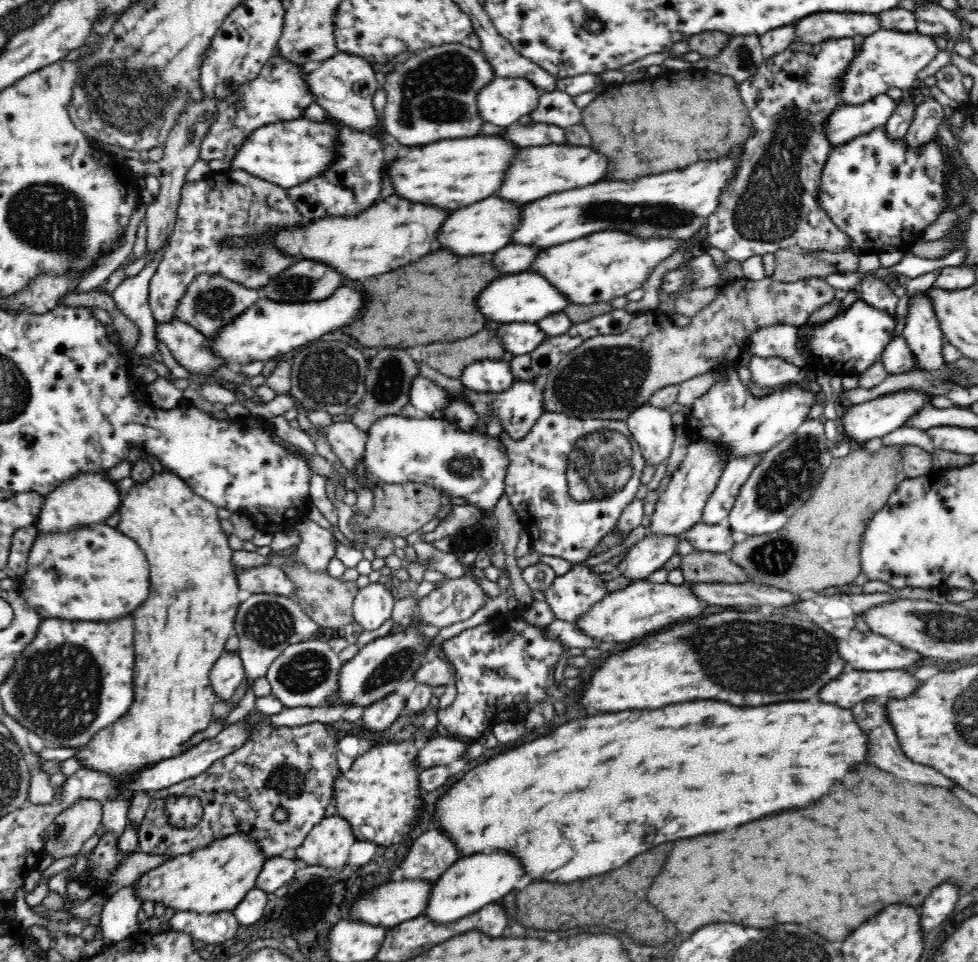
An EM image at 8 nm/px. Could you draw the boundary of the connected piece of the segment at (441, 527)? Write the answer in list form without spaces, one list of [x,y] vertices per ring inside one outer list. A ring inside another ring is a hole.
[[[468,504],[452,506],[448,516],[432,532],[427,532],[422,538],[425,542],[431,543],[453,533],[463,527],[476,525],[480,519],[480,512],[475,506]]]

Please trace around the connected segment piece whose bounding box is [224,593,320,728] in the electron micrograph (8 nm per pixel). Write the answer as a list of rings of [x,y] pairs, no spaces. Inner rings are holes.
[[[251,594],[244,602],[240,603],[235,622],[235,632],[239,638],[237,652],[245,668],[246,692],[238,706],[231,710],[224,721],[224,728],[238,723],[255,708],[257,698],[253,691],[256,679],[266,676],[270,665],[289,644],[309,641],[320,628],[303,610],[303,607],[294,599],[276,594]]]

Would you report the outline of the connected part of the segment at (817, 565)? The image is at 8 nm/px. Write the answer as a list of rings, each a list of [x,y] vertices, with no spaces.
[[[864,444],[856,445],[856,447],[850,451],[847,456],[841,458],[834,458],[830,466],[826,469],[823,474],[823,478],[818,484],[817,488],[812,490],[812,494],[808,500],[787,520],[787,523],[780,528],[779,531],[771,532],[770,534],[756,535],[756,536],[745,536],[741,540],[738,540],[736,544],[729,551],[729,555],[732,557],[734,563],[741,566],[749,576],[749,580],[752,583],[766,584],[779,588],[780,590],[788,590],[794,594],[800,595],[813,595],[820,593],[824,588],[830,588],[830,586],[842,586],[843,584],[850,584],[860,574],[860,557],[858,557],[858,546],[860,546],[860,540],[862,540],[862,534],[868,521],[878,512],[888,500],[888,497],[904,480],[903,468],[903,450],[905,446],[900,445],[884,445],[876,450],[870,451]]]

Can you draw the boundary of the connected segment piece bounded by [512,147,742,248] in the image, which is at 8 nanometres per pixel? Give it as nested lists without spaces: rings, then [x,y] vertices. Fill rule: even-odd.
[[[742,147],[736,149],[736,152],[730,156],[722,157],[720,160],[702,160],[692,166],[683,169],[674,169],[673,171],[658,174],[658,176],[644,176],[640,180],[634,180],[632,184],[622,182],[622,180],[604,180],[596,184],[589,184],[582,188],[574,188],[568,192],[560,192],[556,196],[548,196],[542,200],[536,200],[532,204],[524,206],[522,214],[522,224],[514,232],[516,244],[526,244],[526,246],[556,246],[568,240],[576,240],[580,236],[588,236],[592,232],[600,230],[622,230],[634,236],[640,236],[640,239],[690,239],[704,225],[708,216],[711,216],[719,206],[720,192],[728,184],[730,176],[736,170],[736,160],[738,154],[742,152]]]

